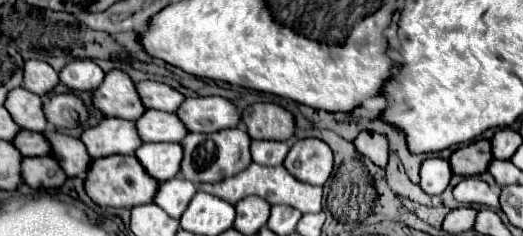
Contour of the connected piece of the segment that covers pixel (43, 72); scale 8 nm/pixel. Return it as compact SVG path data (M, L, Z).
M26 60L24 64L24 82L22 86L38 96L44 96L52 92L52 88L58 84L58 72L42 62L42 60Z

